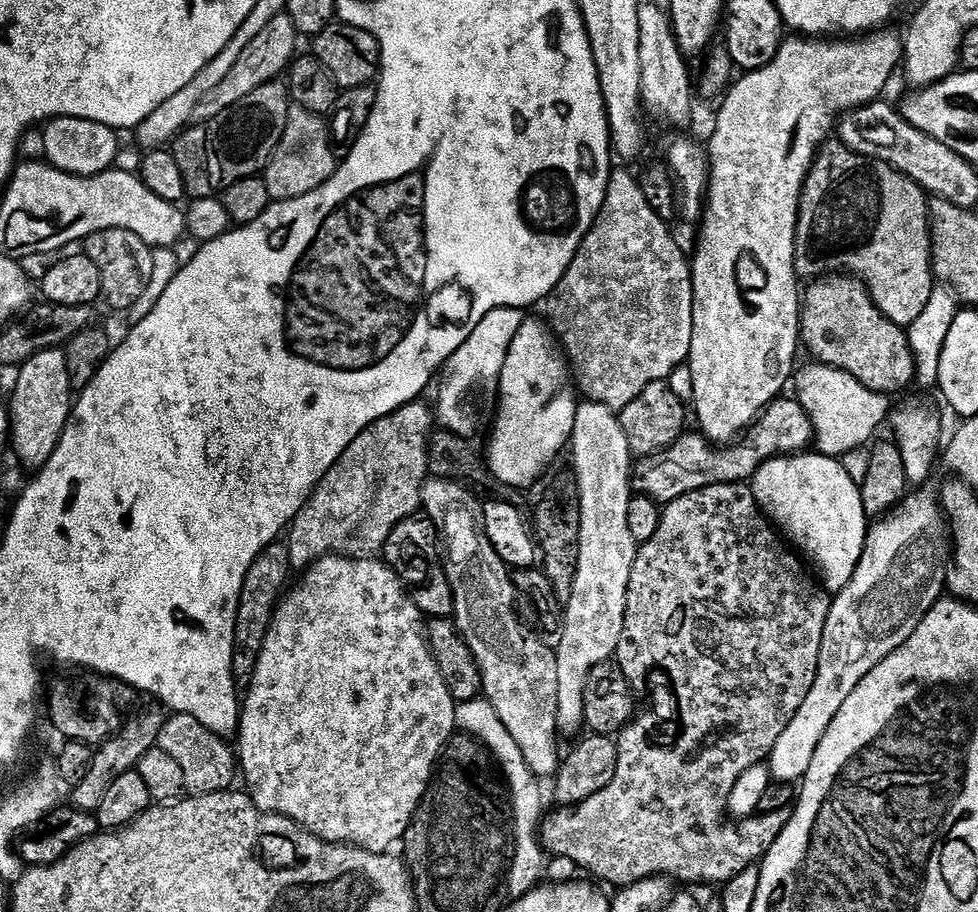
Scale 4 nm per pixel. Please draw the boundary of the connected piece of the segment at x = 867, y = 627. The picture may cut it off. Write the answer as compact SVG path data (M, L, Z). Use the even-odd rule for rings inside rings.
M917 491L915 493L917 496L912 496L913 494L905 495L904 499L887 516L869 527L868 537L862 550L862 558L854 570L854 578L850 578L850 582L841 592L835 593L832 605L830 606L830 614L826 618L826 630L822 634L822 650L820 651L820 661L818 662L818 670L820 672L814 678L814 686L810 686L810 694L806 696L805 701L802 702L802 706L798 708L798 713L791 719L789 726L782 732L782 736L778 738L778 742L775 743L774 750L768 759L769 773L777 783L794 784L803 779L806 770L810 768L810 762L813 761L814 751L818 748L822 735L826 734L830 722L837 716L838 710L842 708L842 704L846 702L846 698L850 698L850 694L854 694L854 690L862 682L862 678L866 678L866 674L870 674L870 670L874 670L874 666L878 666L883 662L890 653L897 652L909 640L910 634L914 634L914 630L917 629L917 626L924 619L925 614L943 597L944 585L947 585L950 567L950 529L937 497L935 495L927 496L924 492L926 491Z

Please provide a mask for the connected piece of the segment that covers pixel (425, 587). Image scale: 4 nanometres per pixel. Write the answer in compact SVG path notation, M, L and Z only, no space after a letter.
M417 514L398 522L383 546L382 559L389 568L396 571L405 588L411 590L412 601L425 617L448 618L453 615L455 600L444 570L442 552L438 547L438 528L430 516Z

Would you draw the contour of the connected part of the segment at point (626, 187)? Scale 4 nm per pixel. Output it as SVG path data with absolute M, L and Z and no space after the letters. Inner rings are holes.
M617 167L613 171L610 182L602 192L604 201L601 210L597 213L597 220L593 222L592 229L588 231L580 248L576 251L576 257L568 261L566 274L558 282L558 286L543 301L543 319L547 321L553 332L556 333L568 358L570 371L574 377L574 383L581 393L584 392L589 401L604 404L607 408L621 410L636 398L651 383L667 381L672 371L683 365L690 354L690 338L694 330L694 290L692 289L692 266L689 257L684 256L682 249L678 248L672 241L672 232L666 221L659 215L657 209L650 203L639 179L635 180L626 169Z

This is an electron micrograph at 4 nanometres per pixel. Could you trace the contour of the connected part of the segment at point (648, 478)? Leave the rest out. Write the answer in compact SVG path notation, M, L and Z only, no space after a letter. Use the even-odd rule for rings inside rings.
M796 398L784 399L773 400L760 413L756 423L743 433L742 439L731 446L717 446L707 436L693 430L679 436L668 448L637 459L634 464L635 491L648 496L660 506L666 506L706 486L751 481L767 460L803 453L807 449L804 447L814 440L811 420Z

